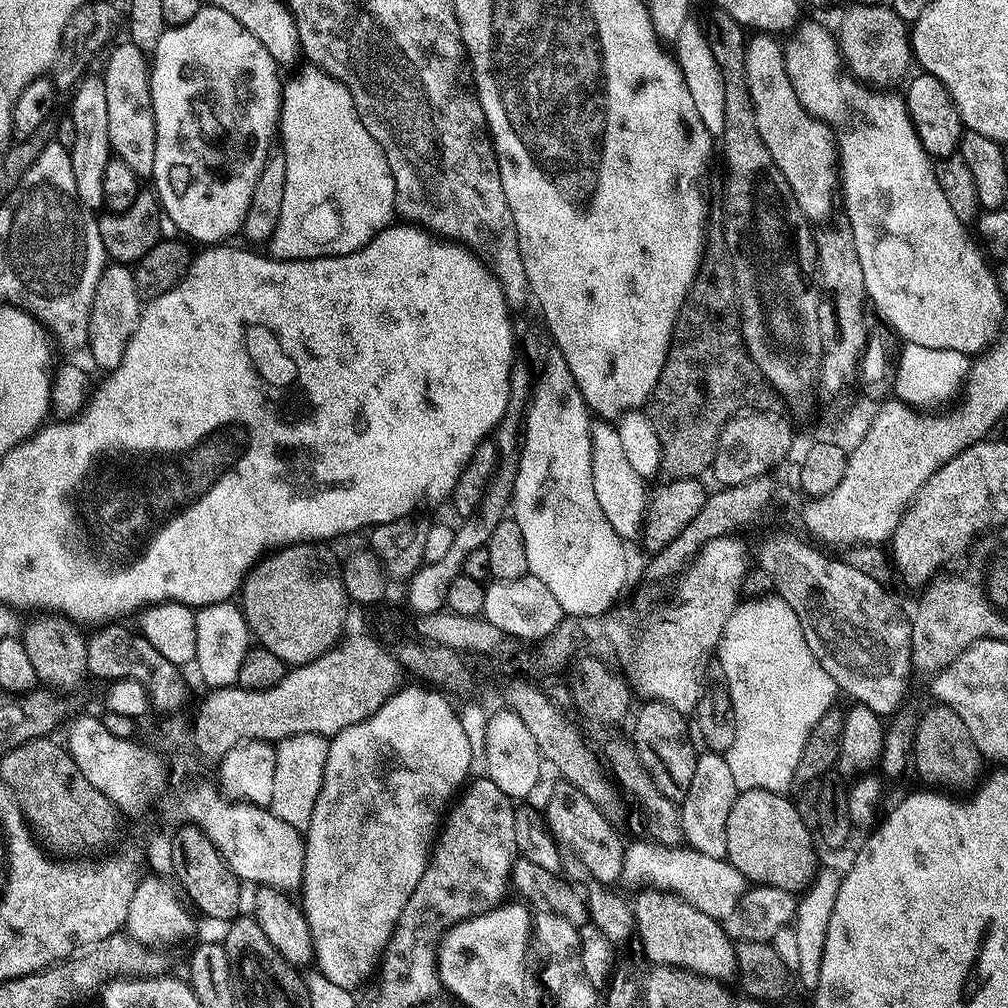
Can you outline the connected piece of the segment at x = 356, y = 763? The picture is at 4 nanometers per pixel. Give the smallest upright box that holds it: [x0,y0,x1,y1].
[302,686,470,990]

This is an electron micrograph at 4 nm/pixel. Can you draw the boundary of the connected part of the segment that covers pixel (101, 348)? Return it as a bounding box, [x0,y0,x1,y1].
[86,263,142,370]

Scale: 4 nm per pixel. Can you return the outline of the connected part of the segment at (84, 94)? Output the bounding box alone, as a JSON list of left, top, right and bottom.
[70,75,112,210]

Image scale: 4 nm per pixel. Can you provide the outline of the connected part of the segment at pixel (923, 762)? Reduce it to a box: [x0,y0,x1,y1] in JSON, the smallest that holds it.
[911,702,986,794]

